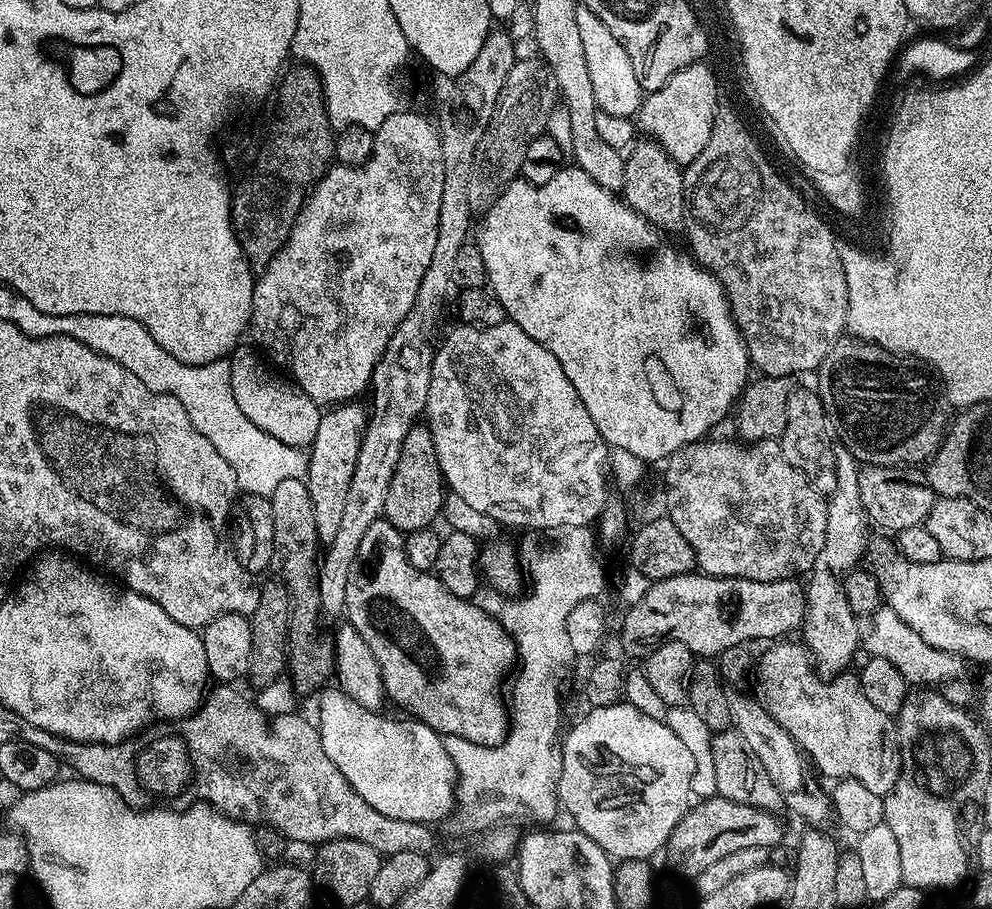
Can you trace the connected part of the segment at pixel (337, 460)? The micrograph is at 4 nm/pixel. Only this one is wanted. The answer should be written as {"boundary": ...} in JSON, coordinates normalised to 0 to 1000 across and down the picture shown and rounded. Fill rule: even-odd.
{"boundary":[[[348,442],[336,448],[328,452],[321,464],[321,477],[317,477],[310,497],[308,531],[313,539],[313,557],[317,557],[317,579],[324,596],[336,594],[343,582],[368,465],[369,449],[363,442]]]}

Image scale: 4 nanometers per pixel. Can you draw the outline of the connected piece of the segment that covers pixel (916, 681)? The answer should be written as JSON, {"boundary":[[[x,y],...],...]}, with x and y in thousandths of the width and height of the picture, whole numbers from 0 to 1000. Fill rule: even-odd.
{"boundary":[[[888,667],[881,673],[868,677],[867,684],[867,713],[875,722],[891,724],[902,737],[911,744],[914,751],[919,755],[948,755],[951,748],[960,748],[963,744],[968,744],[974,734],[971,722],[964,722],[954,715],[946,715],[929,702],[929,697],[913,689],[905,675],[894,667]]]}

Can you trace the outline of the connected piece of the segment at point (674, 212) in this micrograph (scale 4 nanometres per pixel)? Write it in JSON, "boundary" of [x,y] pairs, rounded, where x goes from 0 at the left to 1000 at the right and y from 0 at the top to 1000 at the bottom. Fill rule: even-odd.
{"boundary":[[[645,152],[632,164],[629,172],[629,205],[627,219],[647,240],[654,242],[670,256],[689,248],[690,191],[686,182],[677,176],[660,154]],[[673,254],[673,255],[672,255]]]}

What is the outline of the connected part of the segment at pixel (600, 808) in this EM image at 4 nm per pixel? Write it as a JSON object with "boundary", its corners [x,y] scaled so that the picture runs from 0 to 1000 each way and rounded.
{"boundary":[[[632,772],[593,781],[574,805],[572,802],[563,839],[563,880],[568,892],[570,889],[577,897],[581,905],[578,908],[584,914],[603,926],[605,934],[622,947],[656,947],[657,941],[661,936],[662,941],[672,930],[681,905],[695,892],[700,829],[692,825],[683,807],[679,807],[679,803],[675,803],[675,799],[668,792],[655,790],[655,785],[647,785],[647,781]]]}

